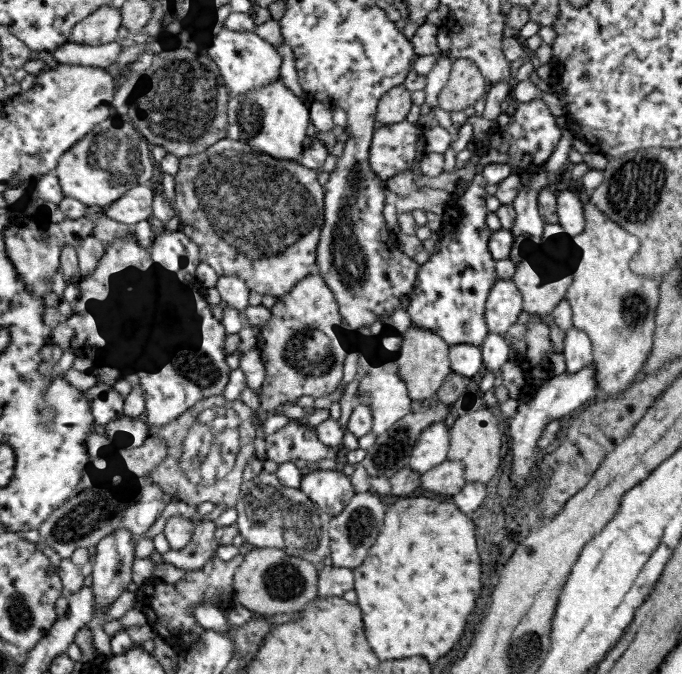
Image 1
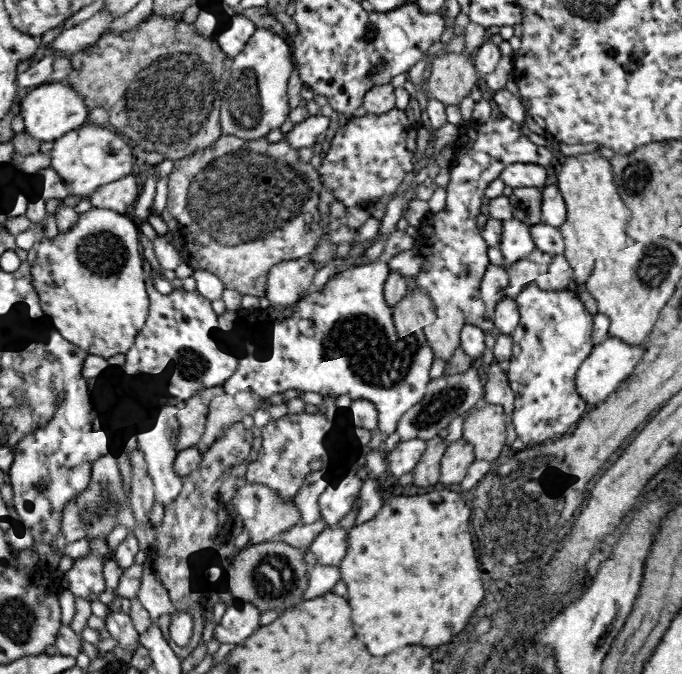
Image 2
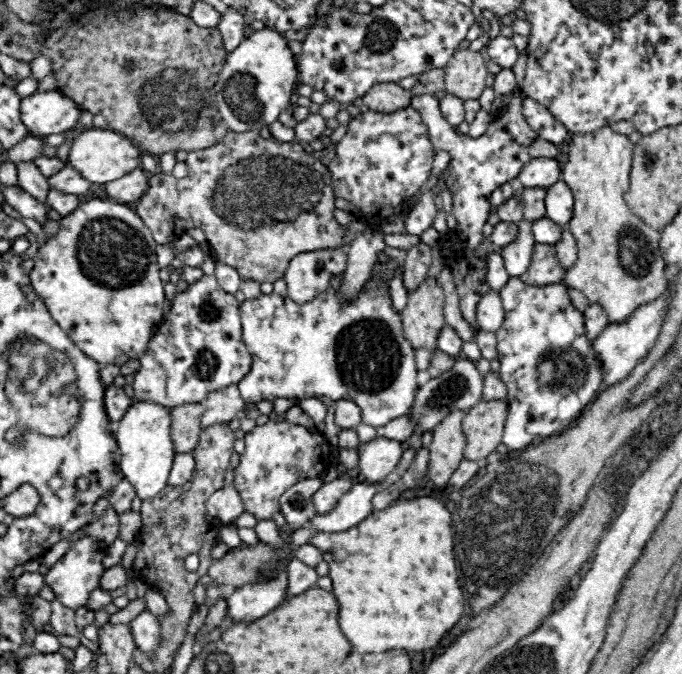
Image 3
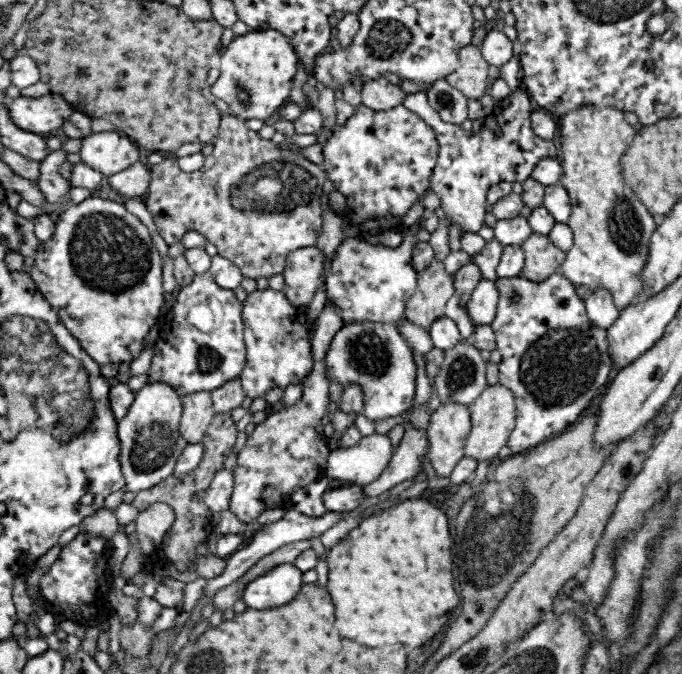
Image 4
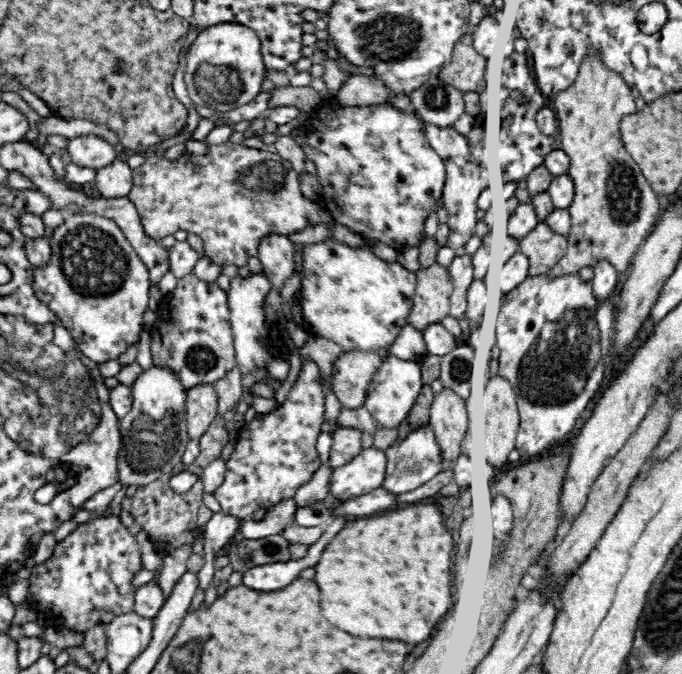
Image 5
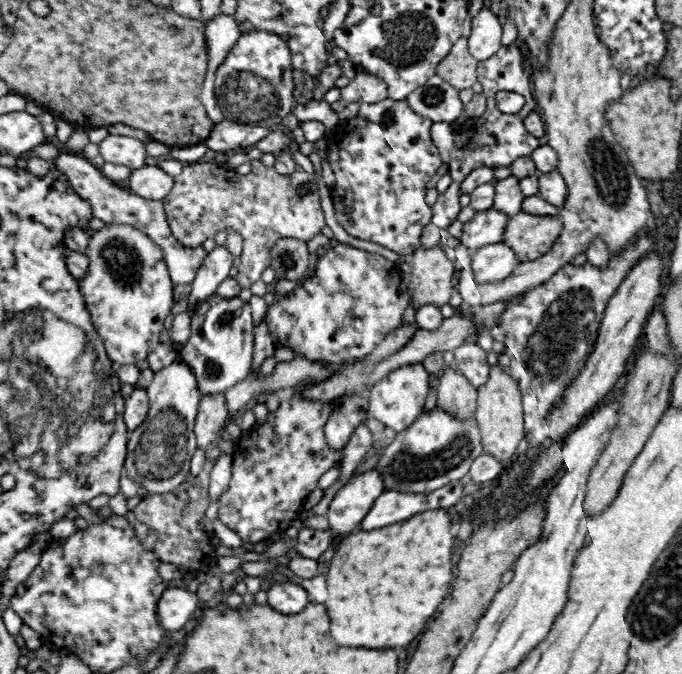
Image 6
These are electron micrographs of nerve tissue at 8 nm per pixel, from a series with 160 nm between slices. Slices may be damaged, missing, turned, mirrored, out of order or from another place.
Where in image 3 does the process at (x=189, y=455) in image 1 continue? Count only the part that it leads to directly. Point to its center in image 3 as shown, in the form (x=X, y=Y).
(x=224, y=406)

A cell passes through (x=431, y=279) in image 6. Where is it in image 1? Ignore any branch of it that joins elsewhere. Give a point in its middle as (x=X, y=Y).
(x=422, y=362)

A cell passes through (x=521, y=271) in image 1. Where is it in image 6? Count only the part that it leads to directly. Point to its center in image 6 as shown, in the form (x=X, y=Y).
(x=530, y=235)

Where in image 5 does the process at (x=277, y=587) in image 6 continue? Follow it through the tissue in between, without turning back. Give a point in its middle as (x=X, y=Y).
(x=272, y=577)

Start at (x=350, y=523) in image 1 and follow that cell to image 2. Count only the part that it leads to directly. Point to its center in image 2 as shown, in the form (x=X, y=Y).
(x=330, y=546)

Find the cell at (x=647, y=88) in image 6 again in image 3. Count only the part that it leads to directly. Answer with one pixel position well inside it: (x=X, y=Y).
(x=665, y=167)

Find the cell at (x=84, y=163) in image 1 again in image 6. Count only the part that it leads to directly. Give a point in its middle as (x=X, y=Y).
(x=124, y=150)

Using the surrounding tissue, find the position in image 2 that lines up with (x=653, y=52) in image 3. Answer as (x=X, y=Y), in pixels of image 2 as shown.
(x=635, y=61)

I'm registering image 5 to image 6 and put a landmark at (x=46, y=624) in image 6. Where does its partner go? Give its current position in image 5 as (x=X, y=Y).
(x=49, y=614)

